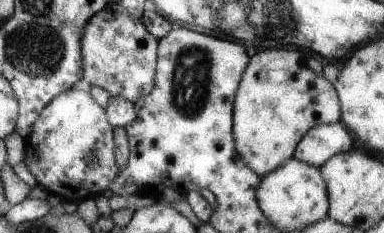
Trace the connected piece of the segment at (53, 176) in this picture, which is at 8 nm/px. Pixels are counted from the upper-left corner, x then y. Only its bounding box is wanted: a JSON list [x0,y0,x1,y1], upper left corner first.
[23,88,118,203]

